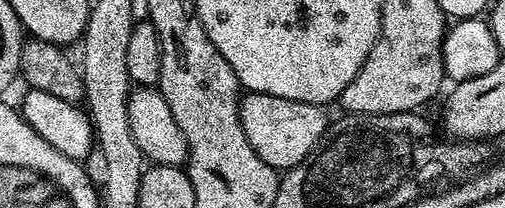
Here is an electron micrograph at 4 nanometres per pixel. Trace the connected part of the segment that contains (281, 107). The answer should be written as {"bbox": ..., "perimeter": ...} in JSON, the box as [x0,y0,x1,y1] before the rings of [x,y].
{"bbox":[239,92,329,171],"perimeter":[[[248,92],[239,102],[239,118],[245,131],[245,139],[277,171],[292,169],[297,163],[313,151],[313,147],[327,130],[329,117],[326,117],[324,106],[306,105],[293,99],[281,99],[264,93]]]}

